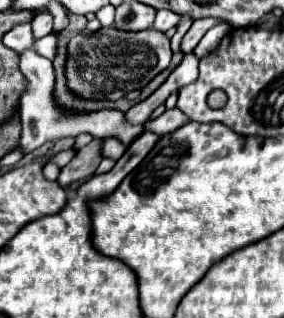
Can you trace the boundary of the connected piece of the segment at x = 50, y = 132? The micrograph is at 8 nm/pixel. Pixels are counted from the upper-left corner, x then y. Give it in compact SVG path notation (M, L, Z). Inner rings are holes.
M25 50L21 54L21 72L27 76L29 86L21 96L21 106L19 106L19 114L23 120L23 134L21 134L21 142L19 148L31 152L39 146L43 146L45 142L53 142L59 138L75 138L83 132L91 134L93 138L109 138L109 136L117 136L125 146L131 146L133 140L137 136L141 136L143 126L131 126L125 122L123 112L113 110L113 108L105 108L105 110L97 110L97 112L77 112L77 110L67 110L63 108L57 98L55 98L55 68L51 64L51 60L35 54L33 50Z

